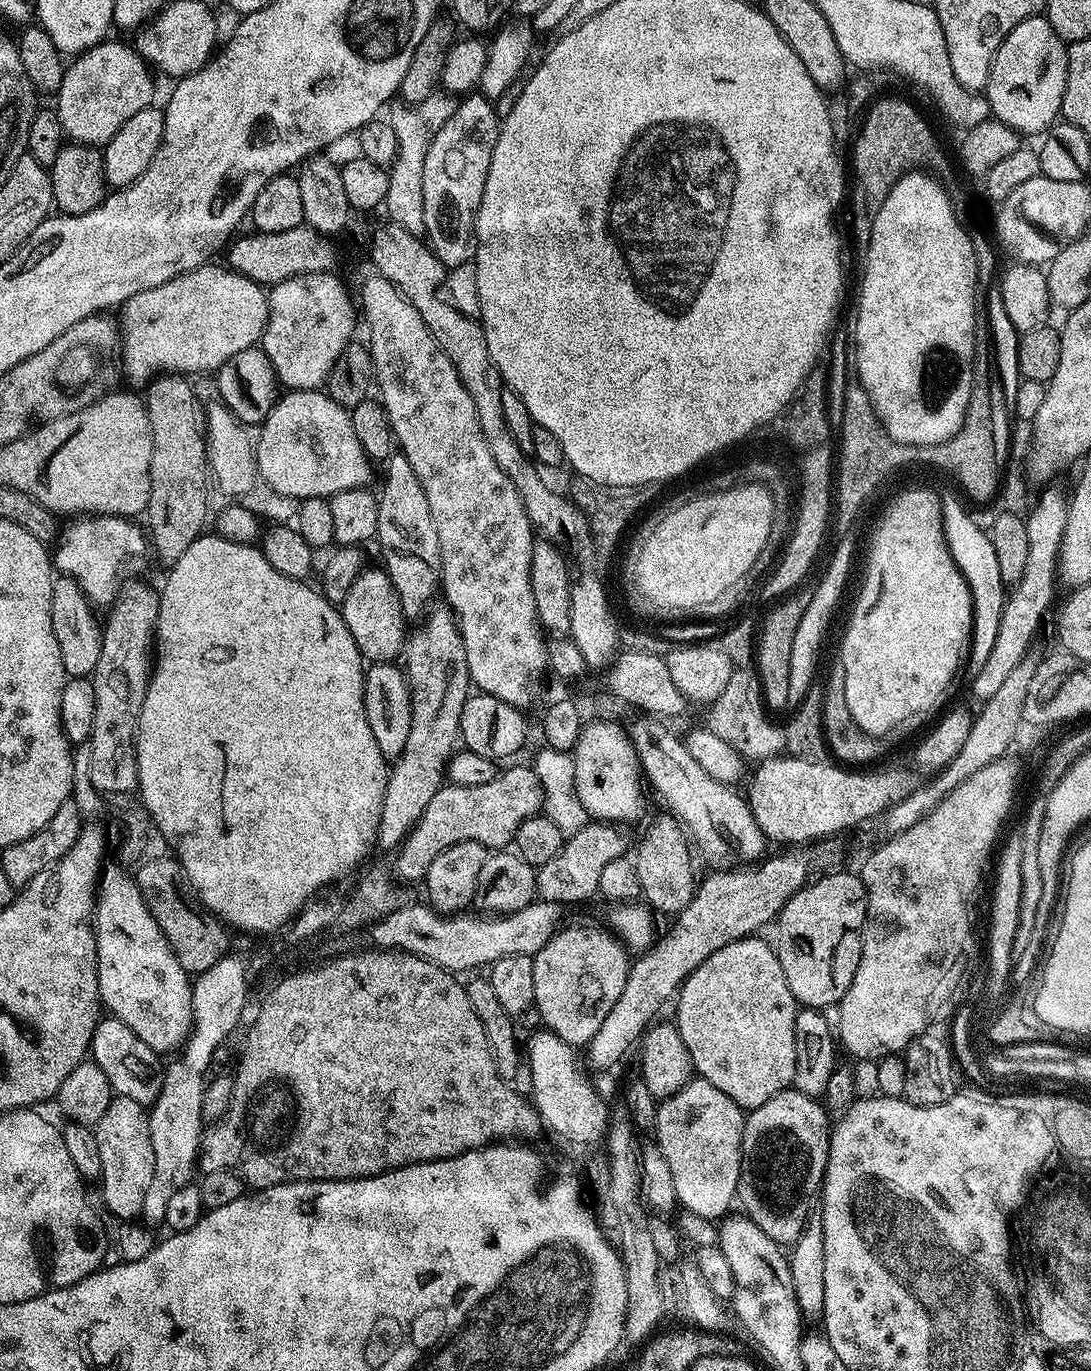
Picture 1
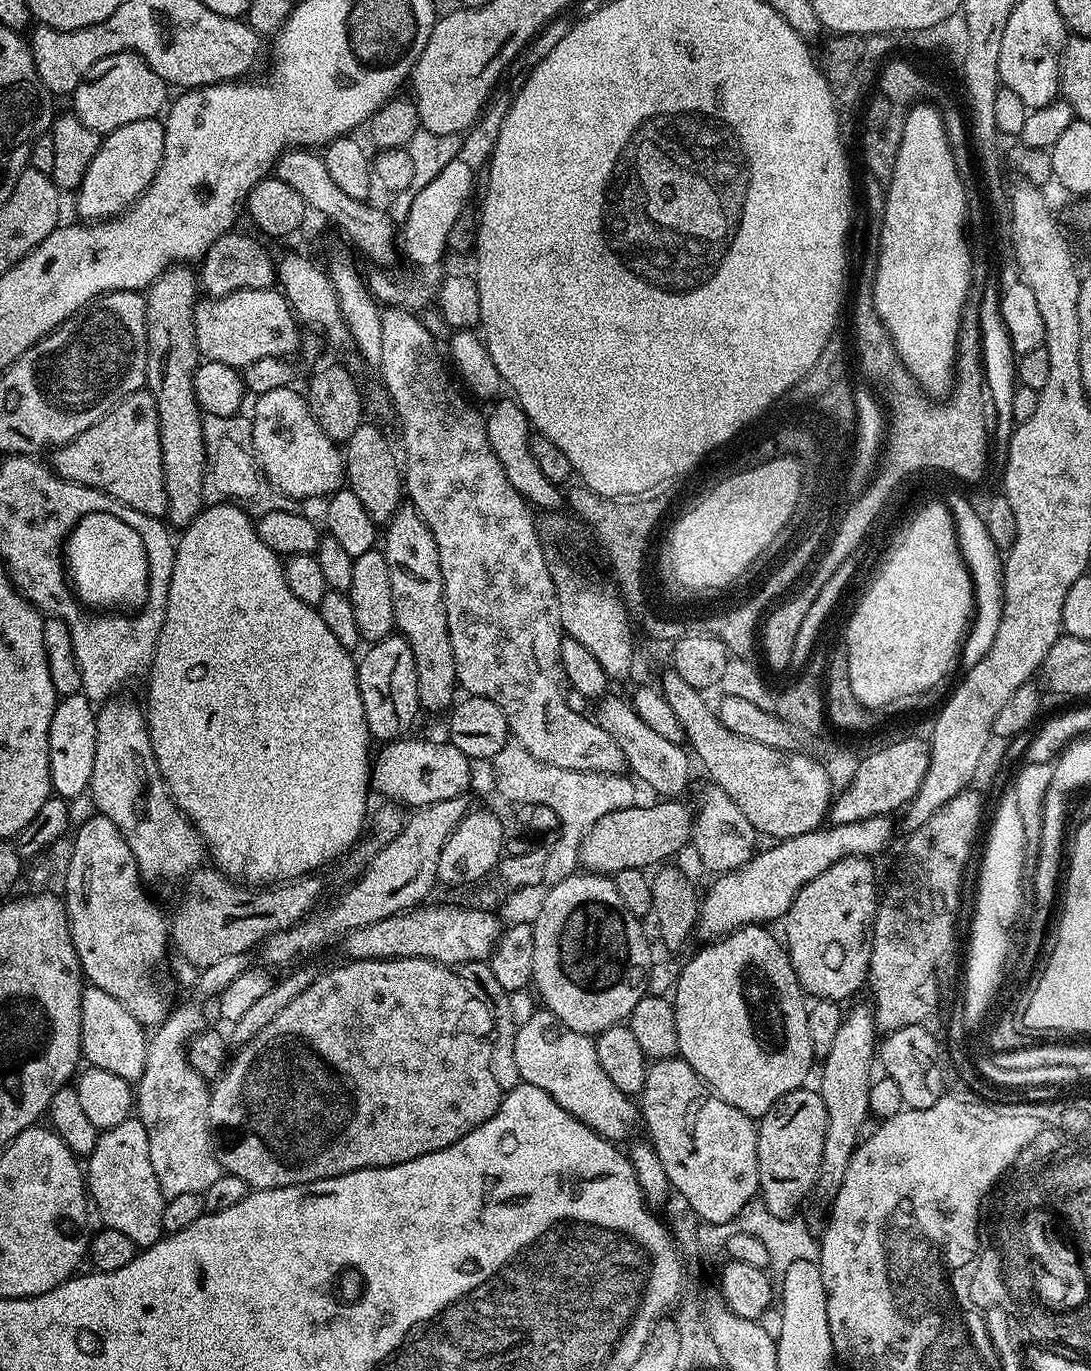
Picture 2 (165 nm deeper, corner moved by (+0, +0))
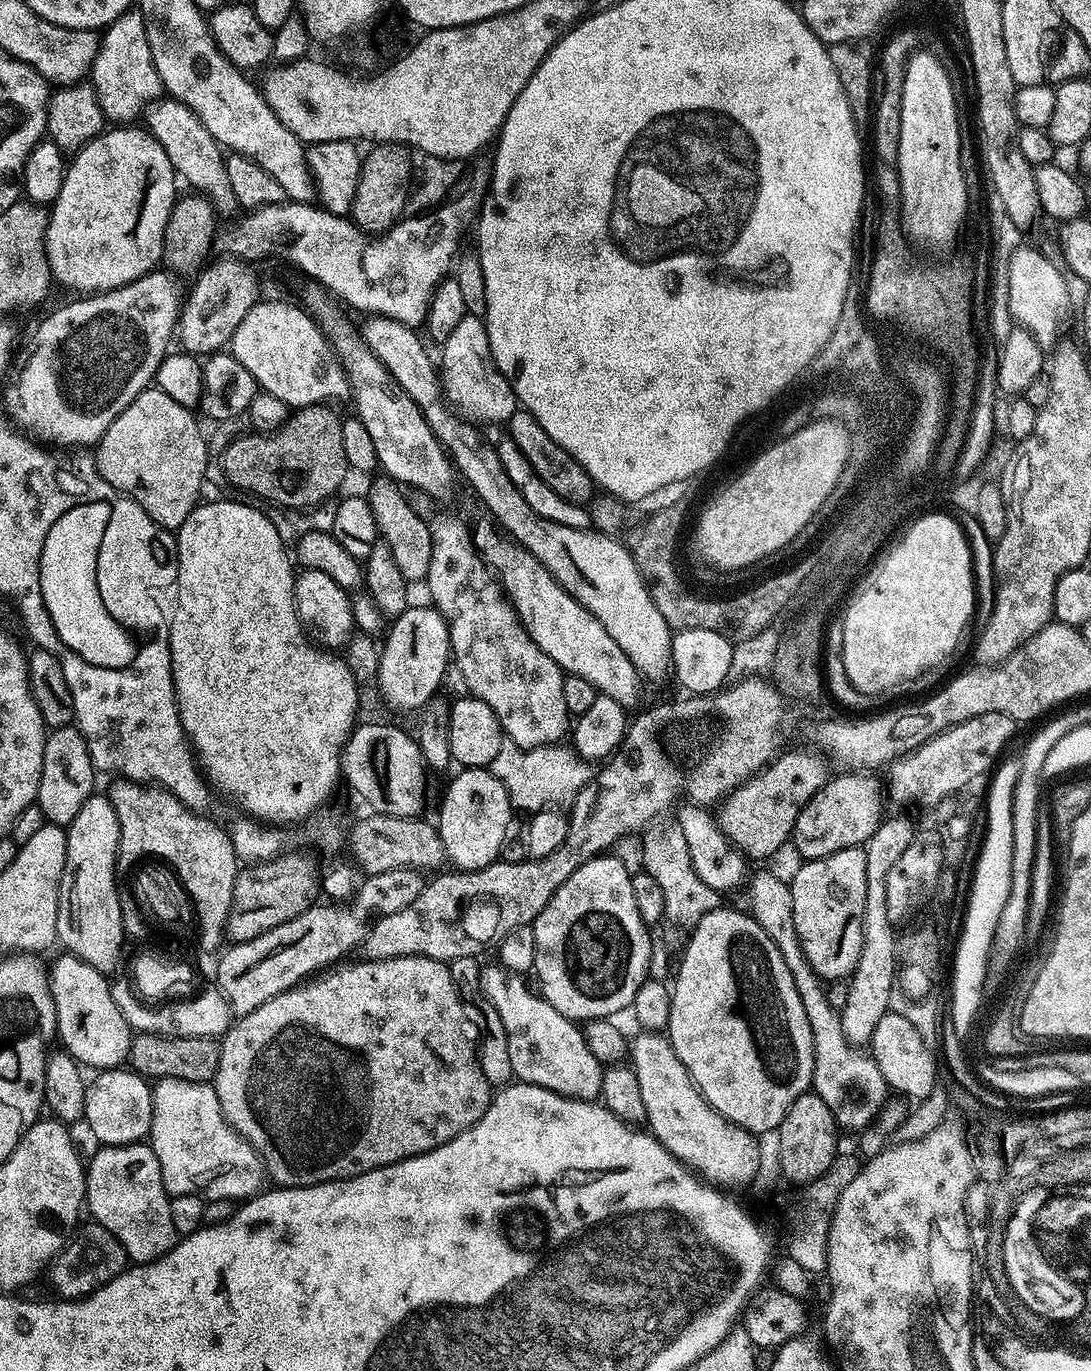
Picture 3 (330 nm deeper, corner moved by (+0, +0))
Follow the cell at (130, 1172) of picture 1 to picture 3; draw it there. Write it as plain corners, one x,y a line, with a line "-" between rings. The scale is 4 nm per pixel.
151,1143
109,1144
97,1149
92,1161
89,1159
86,1164
86,1208
92,1211
91,1219
118,1238
132,1264
149,1264
162,1258
175,1246
178,1233
170,1218
172,1201
162,1182
162,1170

